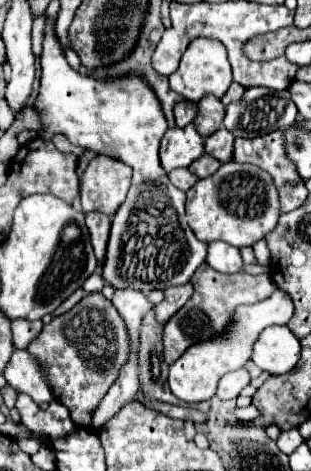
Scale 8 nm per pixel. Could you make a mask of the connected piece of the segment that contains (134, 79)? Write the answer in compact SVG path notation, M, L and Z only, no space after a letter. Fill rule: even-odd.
M47 21L45 41L41 53L41 89L33 103L33 109L39 113L39 121L43 125L43 133L39 139L51 141L55 135L65 135L73 145L93 151L97 155L107 155L111 159L119 159L133 169L133 187L121 205L121 211L113 217L111 237L107 247L107 259L103 265L103 277L109 285L117 287L137 287L137 291L153 291L167 289L171 285L183 285L191 279L195 269L205 261L207 243L199 241L185 219L185 193L181 193L167 177L165 169L159 163L159 143L167 131L167 121L161 109L161 101L157 99L151 85L145 81L141 71L129 71L121 77L99 79L93 74L81 75L71 69L67 63L57 37L53 23Z

